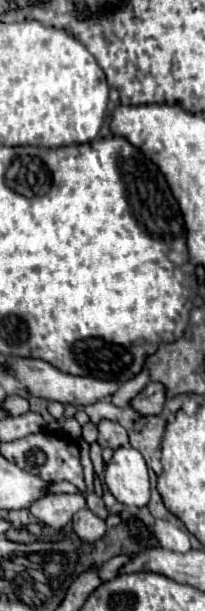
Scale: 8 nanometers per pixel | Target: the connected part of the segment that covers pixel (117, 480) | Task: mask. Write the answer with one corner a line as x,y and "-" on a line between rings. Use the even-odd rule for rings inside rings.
133,447
113,451
105,467
105,483
113,497
125,507
145,507
149,503
149,475
143,455

